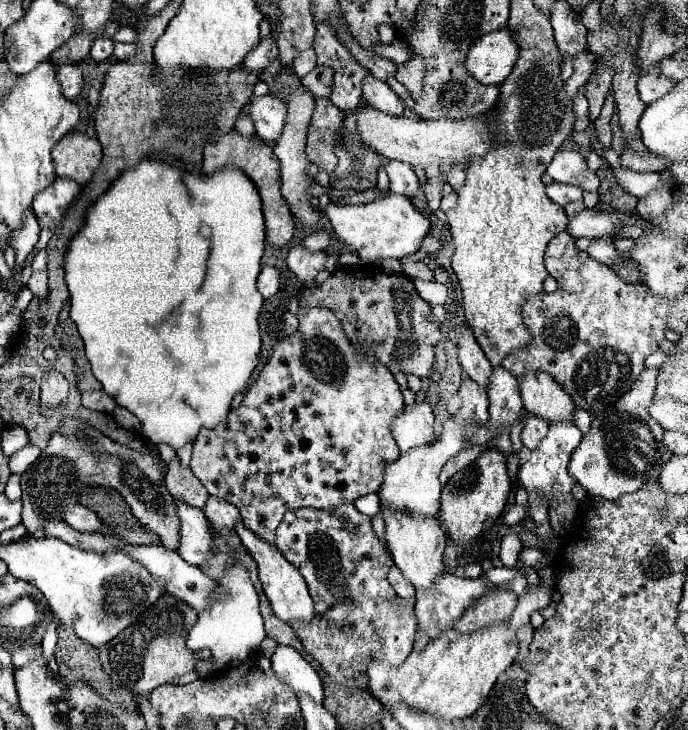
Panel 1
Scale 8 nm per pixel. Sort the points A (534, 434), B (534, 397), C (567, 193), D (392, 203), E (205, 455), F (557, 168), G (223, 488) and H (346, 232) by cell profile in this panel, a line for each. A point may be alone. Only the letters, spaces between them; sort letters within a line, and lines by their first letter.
A
B
C
D H
E G
F

